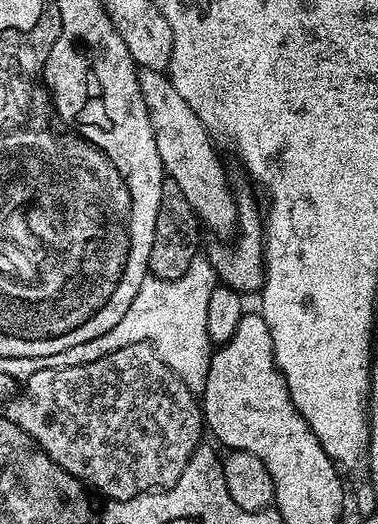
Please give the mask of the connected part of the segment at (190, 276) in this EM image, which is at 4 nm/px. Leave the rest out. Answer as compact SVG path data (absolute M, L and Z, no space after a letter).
M198 261L189 264L189 272L177 280L161 280L154 276L148 276L141 284L137 296L133 296L133 304L129 304L125 316L105 332L105 336L97 336L97 340L85 340L85 344L77 344L74 348L65 348L65 352L57 352L53 356L41 356L43 362L47 362L48 370L57 368L69 368L70 366L84 366L93 360L101 360L109 352L117 352L117 348L125 348L129 344L138 342L149 342L151 347L165 360L165 364L179 377L192 392L199 392L203 389L205 377L205 355L208 353L209 339L207 336L207 315L201 309L201 294L199 298L199 281L203 274Z

